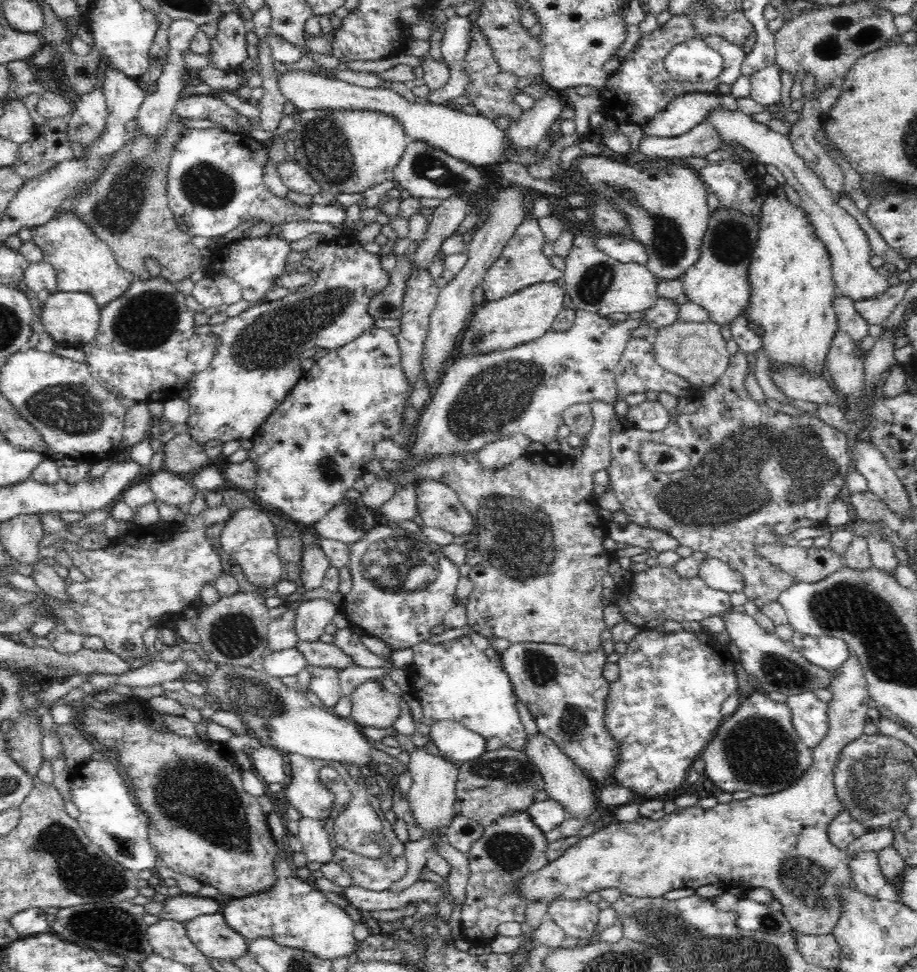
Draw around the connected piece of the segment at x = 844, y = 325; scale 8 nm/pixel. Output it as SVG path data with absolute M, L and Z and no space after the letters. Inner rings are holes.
M837 296L834 299L834 310L838 319L838 331L847 332L854 341L854 354L861 355L859 344L868 332L868 321L862 318L855 307L855 302L849 296Z

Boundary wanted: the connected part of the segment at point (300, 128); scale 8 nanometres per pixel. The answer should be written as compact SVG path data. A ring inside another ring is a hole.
M335 110L297 111L294 123L294 143L292 158L304 168L321 187L322 190L338 194L360 194L386 180L393 178L394 168L400 162L410 140L403 131L402 124L394 116L386 116L380 112L350 112Z

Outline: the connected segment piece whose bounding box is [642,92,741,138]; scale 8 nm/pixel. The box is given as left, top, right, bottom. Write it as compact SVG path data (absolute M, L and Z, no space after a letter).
M686 93L674 97L667 108L658 112L642 127L644 136L674 138L689 132L707 121L709 113L717 109L739 112L739 99L734 95L718 93Z

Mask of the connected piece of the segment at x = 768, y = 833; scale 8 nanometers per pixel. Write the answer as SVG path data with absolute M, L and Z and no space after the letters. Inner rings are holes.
M851 654L836 672L830 688L833 698L827 702L828 734L812 749L813 762L810 768L788 788L770 795L753 795L744 800L718 803L710 810L703 810L698 804L690 808L678 808L655 821L642 816L630 822L612 819L592 835L581 838L539 872L528 873L526 877L516 880L513 885L515 894L528 903L533 900L551 903L554 899L578 900L604 888L618 888L628 896L652 899L663 896L669 890L684 887L696 890L705 884L714 884L724 891L740 887L746 891L750 888L765 888L774 899L779 900L781 911L796 934L813 939L830 937L842 912L840 893L836 890L842 884L854 888L849 868L850 857L836 848L827 835L830 821L843 810L833 781L834 766L838 762L840 750L862 736L870 708L863 665L854 655Z

